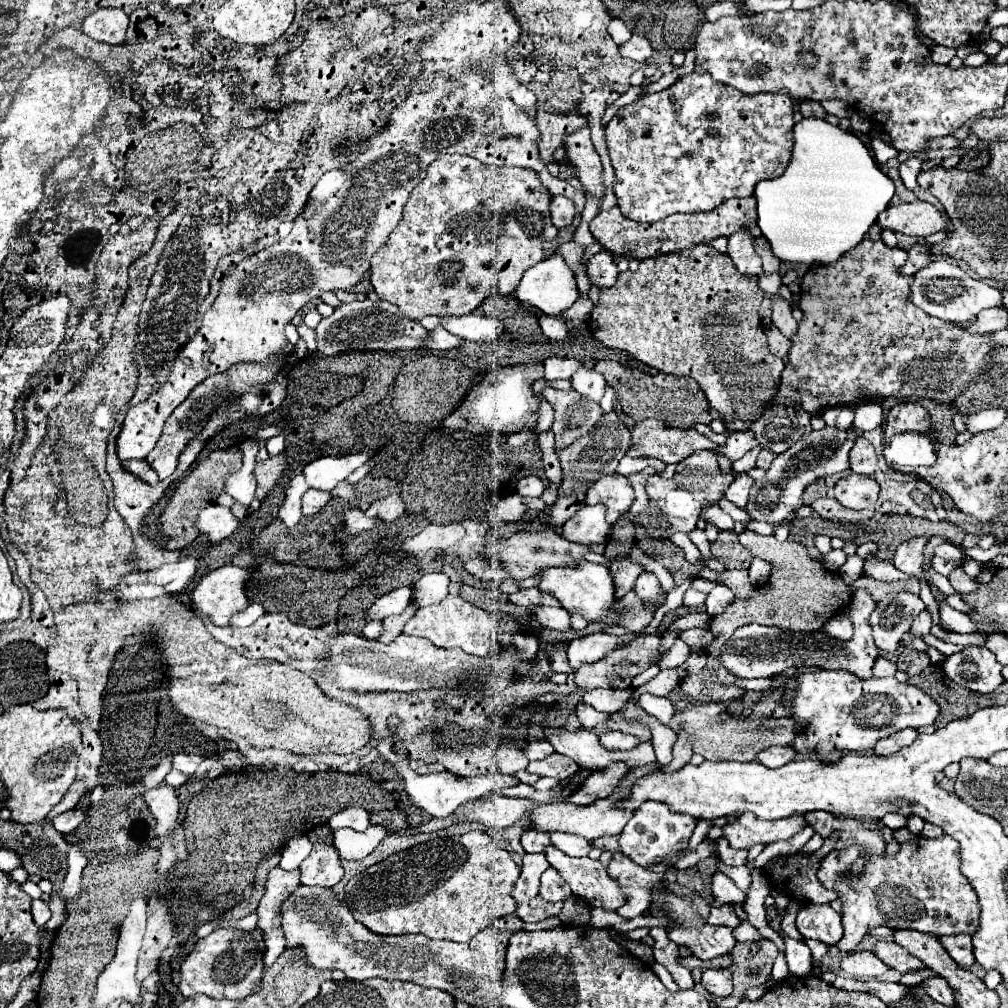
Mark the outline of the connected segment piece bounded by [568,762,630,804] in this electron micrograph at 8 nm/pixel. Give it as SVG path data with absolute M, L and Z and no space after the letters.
M614 762L612 766L604 768L602 772L594 772L586 778L586 782L582 784L582 788L568 796L568 800L572 800L572 804L592 804L594 800L606 798L612 794L612 790L620 784L620 780L624 778L624 774L628 774L630 768L622 762Z

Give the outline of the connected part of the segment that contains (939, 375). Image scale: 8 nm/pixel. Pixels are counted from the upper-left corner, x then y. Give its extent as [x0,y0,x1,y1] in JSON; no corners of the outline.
[782,224,994,414]

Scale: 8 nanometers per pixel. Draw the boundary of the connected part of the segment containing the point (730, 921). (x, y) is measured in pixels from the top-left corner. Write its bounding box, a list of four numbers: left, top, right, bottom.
[706,903,740,928]

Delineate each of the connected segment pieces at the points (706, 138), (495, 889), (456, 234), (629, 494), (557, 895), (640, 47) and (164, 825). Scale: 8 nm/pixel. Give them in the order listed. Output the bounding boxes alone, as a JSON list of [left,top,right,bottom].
[[606,74,794,222],[346,832,520,942],[370,154,558,320],[586,474,634,524],[540,868,572,902],[620,36,654,62],[144,786,186,874]]

